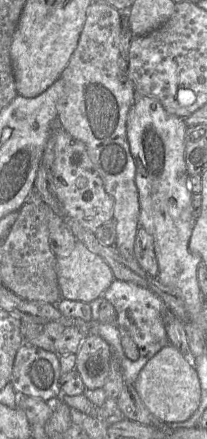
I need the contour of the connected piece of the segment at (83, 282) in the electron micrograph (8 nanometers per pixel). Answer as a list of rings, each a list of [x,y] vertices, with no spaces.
[[[77,241],[65,257],[57,257],[56,272],[62,298],[90,303],[114,280],[110,266]]]

